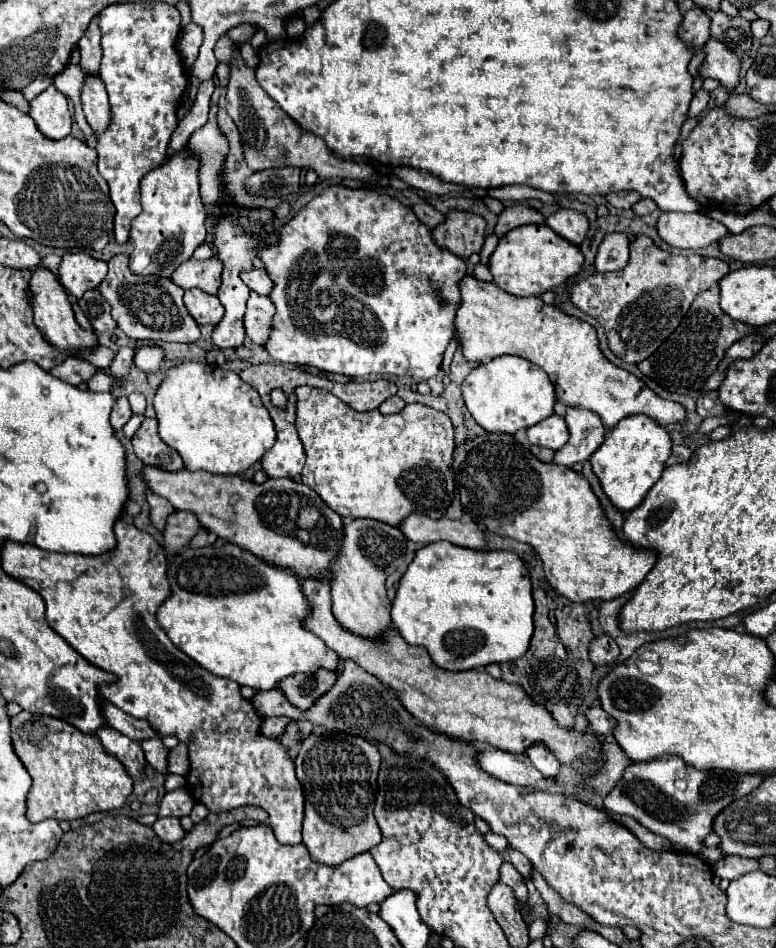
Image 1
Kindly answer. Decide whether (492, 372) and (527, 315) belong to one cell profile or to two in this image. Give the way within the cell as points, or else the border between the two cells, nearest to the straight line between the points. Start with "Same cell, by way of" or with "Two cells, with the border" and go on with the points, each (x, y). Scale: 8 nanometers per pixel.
Two cells, with the border (479, 363), (491, 362), (494, 358), (498, 358), (498, 356), (521, 356), (530, 362), (534, 362), (542, 370), (545, 370), (551, 381)

